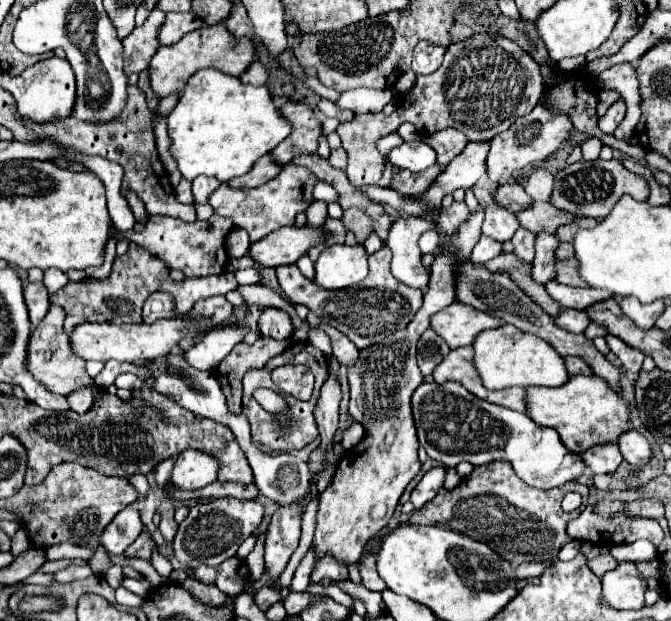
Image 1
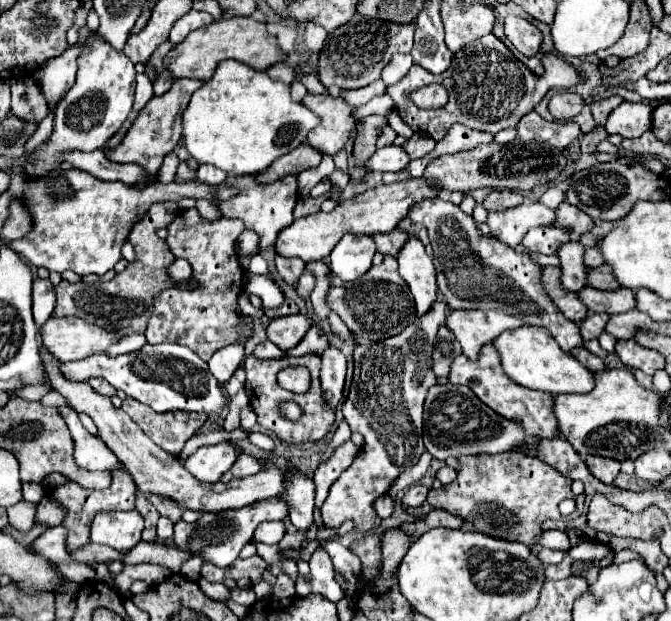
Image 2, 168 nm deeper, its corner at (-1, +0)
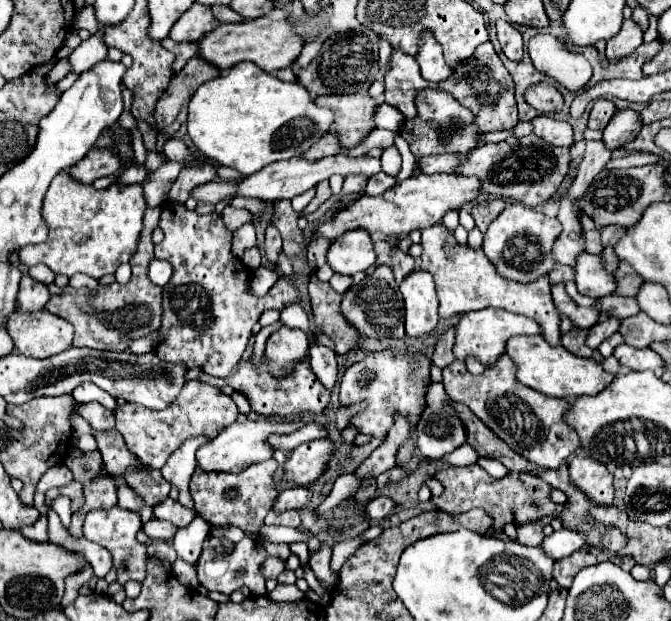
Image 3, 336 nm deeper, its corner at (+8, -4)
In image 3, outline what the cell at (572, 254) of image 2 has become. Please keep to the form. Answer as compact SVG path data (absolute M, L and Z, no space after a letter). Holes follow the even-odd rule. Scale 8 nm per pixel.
M582 252L576 256L574 266L574 280L580 294L586 294L590 298L602 298L606 294L612 294L612 288L616 288L616 282L612 280L612 274L604 272L600 268L600 258L592 256L588 252Z

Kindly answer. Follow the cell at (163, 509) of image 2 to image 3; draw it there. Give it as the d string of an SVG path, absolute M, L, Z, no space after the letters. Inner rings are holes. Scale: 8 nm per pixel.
M148 468L148 472L132 472L132 476L128 476L128 486L136 494L140 494L148 506L156 506L164 502L172 488L172 484L162 478L160 470L152 470L152 468Z

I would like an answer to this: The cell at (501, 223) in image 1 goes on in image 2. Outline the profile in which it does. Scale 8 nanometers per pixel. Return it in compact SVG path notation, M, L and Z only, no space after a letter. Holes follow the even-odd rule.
M529 202L529 204L519 204L515 208L503 210L503 212L491 212L487 226L491 228L491 236L497 240L509 244L511 248L519 246L525 232L529 228L537 226L553 226L555 222L555 210L539 204L539 202Z

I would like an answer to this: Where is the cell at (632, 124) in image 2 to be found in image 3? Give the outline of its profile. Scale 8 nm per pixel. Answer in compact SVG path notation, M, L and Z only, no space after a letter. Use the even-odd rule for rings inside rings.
M626 108L626 110L618 110L612 120L608 122L608 126L604 128L604 144L610 148L610 150L616 150L620 148L622 144L626 142L632 142L638 132L642 130L642 120L640 120L640 114L632 108Z

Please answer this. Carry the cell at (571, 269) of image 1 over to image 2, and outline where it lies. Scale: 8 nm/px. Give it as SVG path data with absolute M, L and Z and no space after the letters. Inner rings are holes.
M607 264L589 270L589 286L597 290L619 290L621 288L621 284L613 280L613 272L607 268Z

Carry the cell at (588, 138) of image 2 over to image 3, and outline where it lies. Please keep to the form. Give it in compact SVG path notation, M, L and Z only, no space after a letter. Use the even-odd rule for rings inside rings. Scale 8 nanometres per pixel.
M596 100L590 110L590 120L584 130L584 140L602 140L602 130L614 116L616 106L612 100Z

